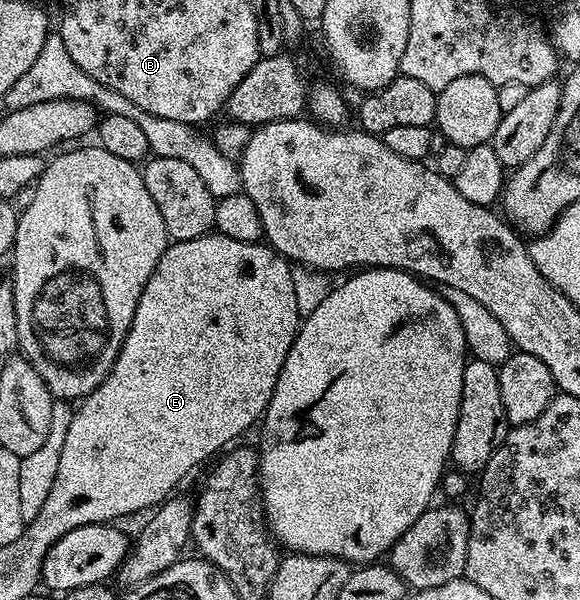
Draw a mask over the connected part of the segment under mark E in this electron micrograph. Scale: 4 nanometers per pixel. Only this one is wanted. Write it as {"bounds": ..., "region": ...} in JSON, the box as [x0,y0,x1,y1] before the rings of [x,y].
{"bounds":[23,233,301,553],"region":[[[208,233],[196,239],[180,239],[167,246],[161,261],[157,261],[157,269],[153,269],[153,277],[149,277],[141,293],[141,301],[137,301],[129,333],[117,353],[113,369],[107,374],[105,381],[101,381],[101,385],[97,385],[97,389],[93,389],[93,393],[78,404],[77,410],[72,414],[69,433],[65,433],[65,445],[61,445],[61,461],[57,461],[57,477],[53,477],[53,489],[49,489],[49,497],[45,497],[41,513],[37,513],[37,517],[30,520],[23,531],[39,547],[39,553],[49,553],[56,541],[78,527],[94,523],[114,524],[116,521],[123,521],[119,519],[126,515],[135,515],[146,507],[158,508],[194,467],[201,466],[210,455],[218,456],[221,447],[234,444],[238,440],[235,438],[242,431],[249,430],[254,423],[256,426],[262,420],[301,322],[297,297],[293,293],[291,269],[292,264],[263,241],[246,243],[233,241],[233,237],[218,233]]]}

